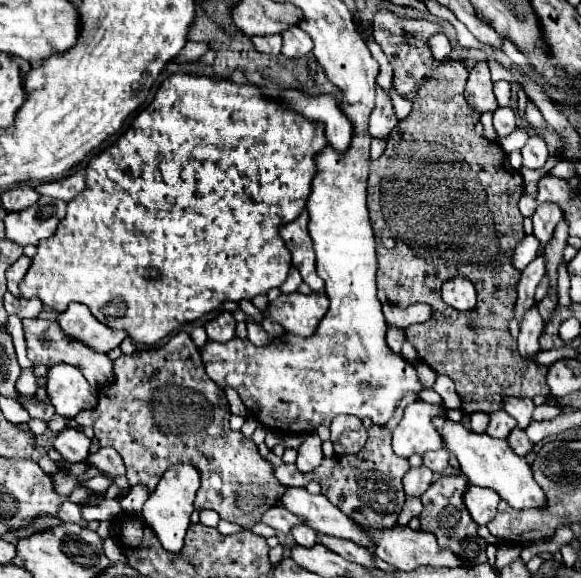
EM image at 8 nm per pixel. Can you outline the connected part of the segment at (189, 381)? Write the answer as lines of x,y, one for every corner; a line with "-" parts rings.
185,331
173,335
163,347
141,349
133,355
121,355
113,361
113,375
115,381
99,391
97,407
81,411
75,419
79,425
89,425
95,431
99,445
117,449
117,453
123,457
127,469
125,475
131,485
143,483
149,487
149,491
153,491
167,467
189,461
197,465
203,479
203,489
197,493
197,509
215,509
221,519
239,523
243,529
249,529
269,507
277,505
277,499
285,487
277,483
271,465
259,457
257,445
231,431
231,411
225,393
205,375
199,349

